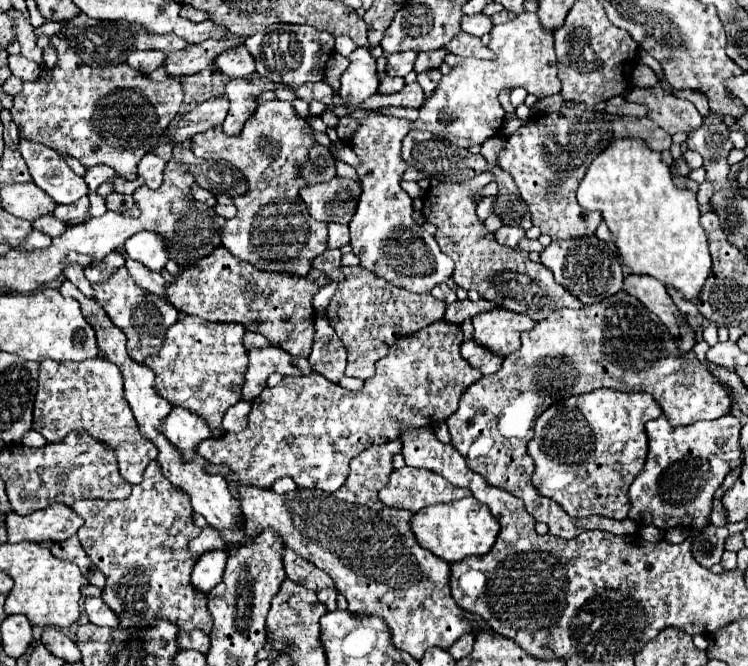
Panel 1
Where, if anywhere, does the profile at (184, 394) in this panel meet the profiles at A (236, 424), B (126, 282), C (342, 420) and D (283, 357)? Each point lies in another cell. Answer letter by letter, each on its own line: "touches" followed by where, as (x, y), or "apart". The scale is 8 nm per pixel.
A: touches (225, 413)
B: touches (163, 342)
C: touches (219, 436)
D: touches (245, 374)

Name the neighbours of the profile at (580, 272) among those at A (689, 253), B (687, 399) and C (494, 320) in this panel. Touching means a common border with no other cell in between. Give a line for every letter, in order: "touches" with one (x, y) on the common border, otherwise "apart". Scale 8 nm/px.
A: touches (620, 262)
B: touches (603, 298)
C: apart

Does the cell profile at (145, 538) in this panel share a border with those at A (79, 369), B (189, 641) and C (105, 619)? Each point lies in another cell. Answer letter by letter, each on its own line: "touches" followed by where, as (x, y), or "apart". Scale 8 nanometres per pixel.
A: touches (143, 472)
B: touches (194, 629)
C: touches (111, 609)

